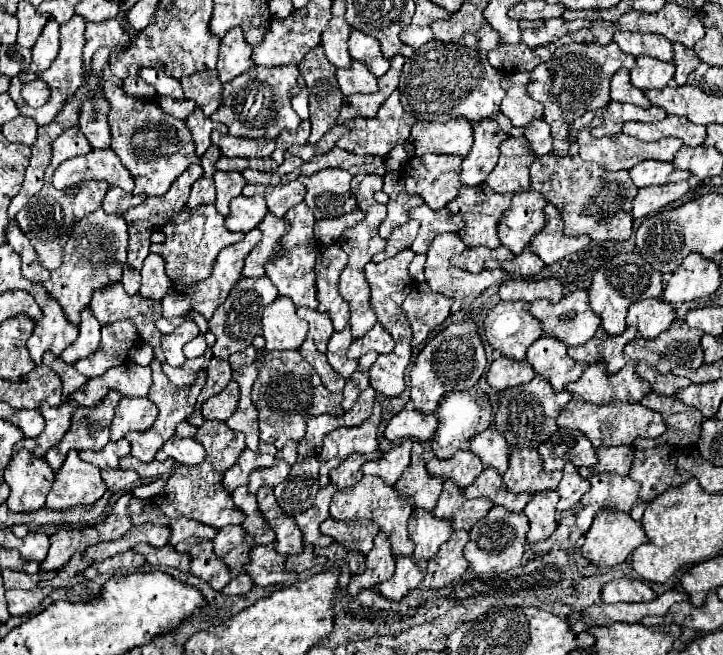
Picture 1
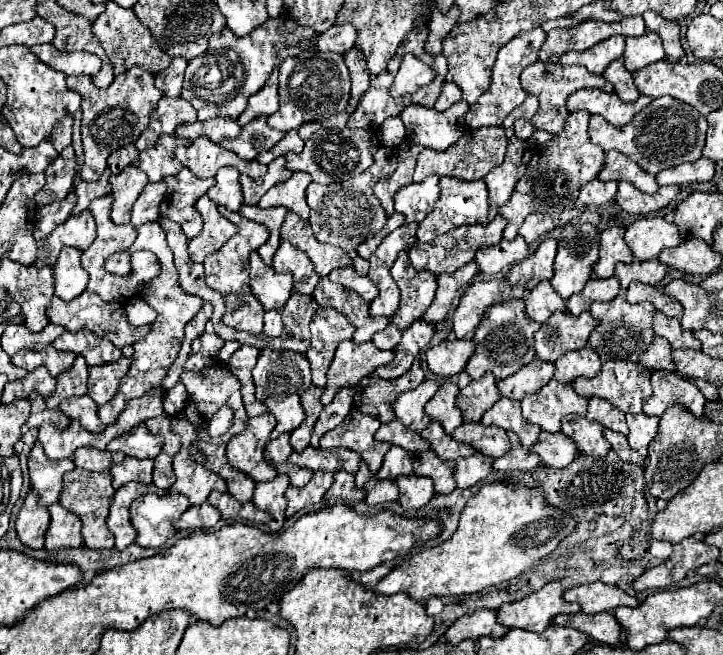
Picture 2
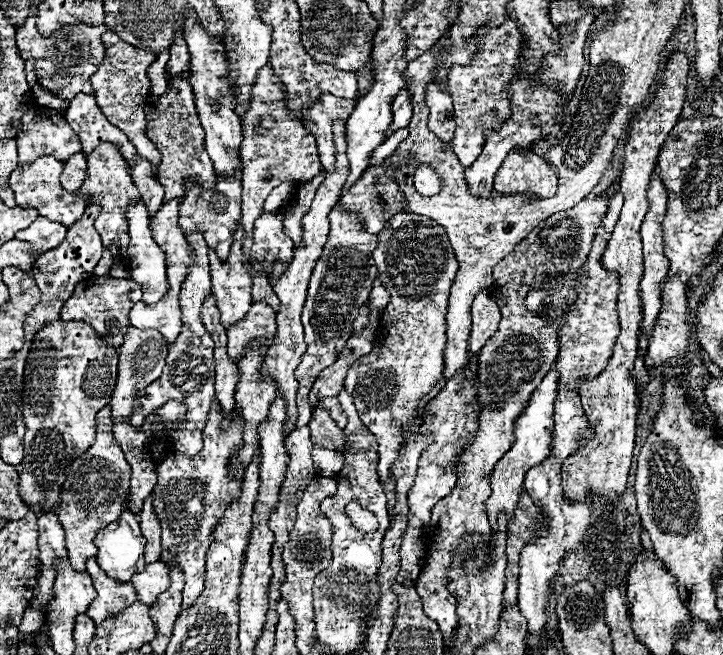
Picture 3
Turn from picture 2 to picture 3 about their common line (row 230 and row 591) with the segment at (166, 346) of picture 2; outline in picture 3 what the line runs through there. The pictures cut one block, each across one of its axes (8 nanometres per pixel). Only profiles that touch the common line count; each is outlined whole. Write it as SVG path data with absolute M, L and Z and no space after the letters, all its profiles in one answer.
M150 562L146 564L144 572L132 576L132 584L138 592L138 600L148 604L148 606L154 606L158 596L168 588L170 584L170 570L164 562Z

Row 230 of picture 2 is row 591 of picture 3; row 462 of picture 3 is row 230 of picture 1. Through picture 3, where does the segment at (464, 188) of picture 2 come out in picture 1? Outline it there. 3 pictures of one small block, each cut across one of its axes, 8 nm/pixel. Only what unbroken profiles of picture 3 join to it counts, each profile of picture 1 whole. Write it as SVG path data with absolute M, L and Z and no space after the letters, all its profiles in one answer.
M480 184L480 186L462 186L458 198L452 200L452 202L448 202L446 208L448 208L452 214L462 216L464 228L458 232L458 236L460 236L460 240L462 240L468 248L472 248L472 246L498 248L498 246L500 246L500 240L498 240L496 228L498 228L500 216L510 208L510 200L512 200L512 194L498 194L498 192L490 190L490 188L484 186L484 184Z

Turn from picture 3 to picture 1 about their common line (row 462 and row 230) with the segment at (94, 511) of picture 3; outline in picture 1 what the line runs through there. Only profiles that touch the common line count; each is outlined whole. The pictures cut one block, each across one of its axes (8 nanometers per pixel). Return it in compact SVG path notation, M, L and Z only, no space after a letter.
M102 208L88 214L76 226L64 246L64 258L60 268L50 272L50 278L44 282L44 288L52 298L60 302L66 318L72 324L80 324L80 312L90 302L96 288L102 288L110 282L122 278L122 268L126 262L128 250L128 224L118 214L106 214Z

